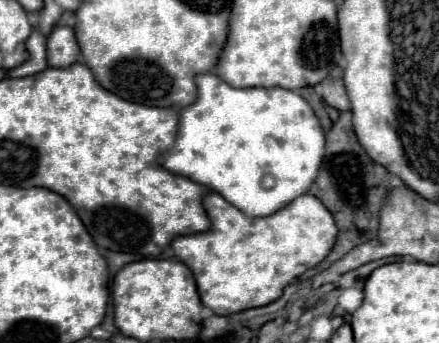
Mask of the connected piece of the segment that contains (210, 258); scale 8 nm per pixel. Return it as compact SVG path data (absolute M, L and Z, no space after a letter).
M209 193L203 205L209 213L211 229L189 237L175 237L171 247L175 251L175 257L193 271L203 305L213 309L217 315L233 315L245 309L263 307L277 301L283 295L283 289L293 279L303 275L307 269L313 269L329 255L339 233L329 209L315 195L309 193L297 197L291 205L277 211L275 215L259 217L259 219L247 217L245 213L235 209L235 205L227 203L219 193Z

